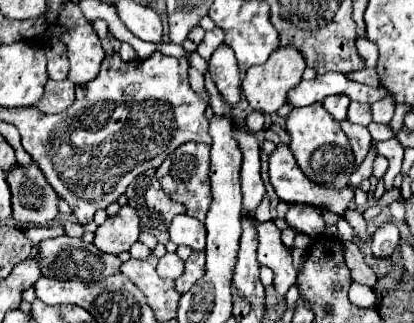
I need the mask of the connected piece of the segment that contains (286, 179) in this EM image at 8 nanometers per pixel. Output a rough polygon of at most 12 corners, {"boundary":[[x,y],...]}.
{"boundary":[[286,143],[272,151],[268,173],[286,203],[308,203],[344,215],[352,187],[312,183]]}

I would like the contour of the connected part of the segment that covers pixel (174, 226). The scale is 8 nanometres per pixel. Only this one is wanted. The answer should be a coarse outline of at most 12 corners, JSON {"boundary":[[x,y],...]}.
{"boundary":[[176,215],[168,227],[170,241],[202,251],[204,225],[190,215]]}

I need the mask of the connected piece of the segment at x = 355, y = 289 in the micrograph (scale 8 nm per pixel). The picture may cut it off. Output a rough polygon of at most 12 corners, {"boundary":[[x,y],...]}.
{"boundary":[[350,283],[350,301],[358,307],[374,307],[374,289]]}

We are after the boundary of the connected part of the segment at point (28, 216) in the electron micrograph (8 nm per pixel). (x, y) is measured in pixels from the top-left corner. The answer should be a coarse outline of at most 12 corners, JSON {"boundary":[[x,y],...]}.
{"boundary":[[36,163],[8,173],[12,217],[50,223],[56,191]]}

